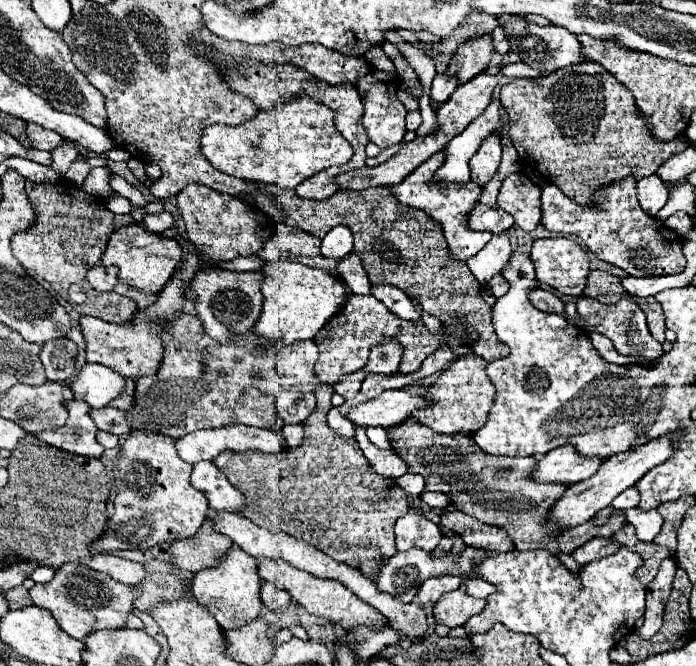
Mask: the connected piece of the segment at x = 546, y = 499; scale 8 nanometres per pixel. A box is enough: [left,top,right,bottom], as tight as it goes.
[387,417,565,551]

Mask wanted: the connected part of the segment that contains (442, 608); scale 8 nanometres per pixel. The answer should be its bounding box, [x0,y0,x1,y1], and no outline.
[433,589,485,627]

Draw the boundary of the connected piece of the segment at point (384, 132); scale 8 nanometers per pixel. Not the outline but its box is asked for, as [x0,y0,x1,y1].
[357,71,405,149]

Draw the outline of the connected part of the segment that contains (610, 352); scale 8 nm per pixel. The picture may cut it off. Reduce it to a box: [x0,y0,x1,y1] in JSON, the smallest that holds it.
[587,333,633,365]

